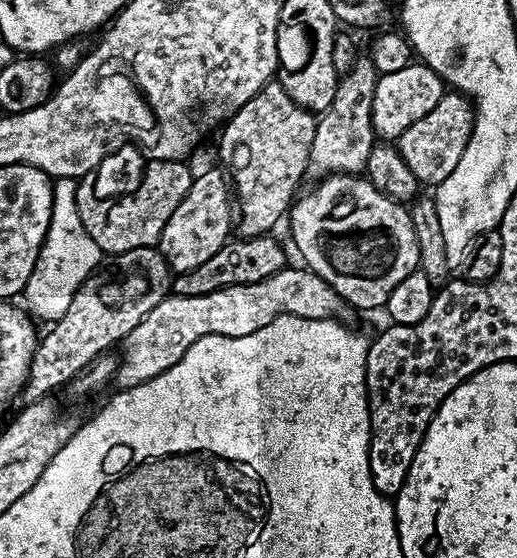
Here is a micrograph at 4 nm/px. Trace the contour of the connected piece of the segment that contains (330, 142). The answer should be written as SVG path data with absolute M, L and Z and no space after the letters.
M368 57L355 58L346 75L341 76L336 97L326 111L316 119L316 133L308 153L308 171L311 176L325 177L335 173L358 175L365 172L368 153L376 142L372 123L372 99L376 92L379 74Z

